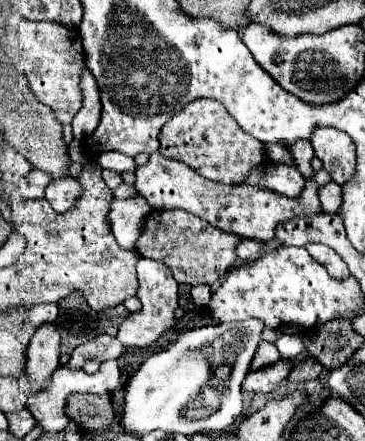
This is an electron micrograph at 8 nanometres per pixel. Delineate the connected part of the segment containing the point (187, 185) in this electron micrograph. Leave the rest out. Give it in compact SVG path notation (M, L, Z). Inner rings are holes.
M159 152L151 154L149 162L145 166L139 166L135 176L137 176L135 188L151 208L155 210L181 208L203 218L205 222L209 222L211 226L223 232L231 232L231 234L237 234L239 238L251 238L259 242L273 240L275 228L285 220L291 220L295 216L307 216L307 218L315 216L321 210L317 200L317 188L331 180L331 174L327 174L327 170L319 170L313 176L313 180L305 184L303 194L297 200L291 200L287 196L275 194L273 190L259 188L259 186L243 186L243 184L225 186L219 182L211 182L201 174L197 174L195 170L191 170L187 164L165 158Z

